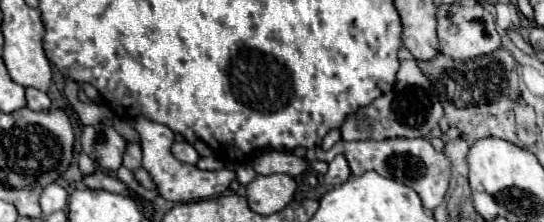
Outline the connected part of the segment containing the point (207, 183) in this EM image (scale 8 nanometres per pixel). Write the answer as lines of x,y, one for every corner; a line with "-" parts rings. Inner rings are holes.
135,118
133,128
137,130
139,138
141,138
141,146
143,146
143,168
151,174
159,194
165,200
173,200
173,202
195,202
195,200
203,200
203,198
211,198
211,196
219,196
223,194
231,180
235,178
235,172
223,168
223,170
215,170
215,172
207,172
207,170
199,170
197,166
191,164
183,164
179,162
173,154
171,154
171,144
175,140
175,134
171,132
171,128
151,122
147,118

